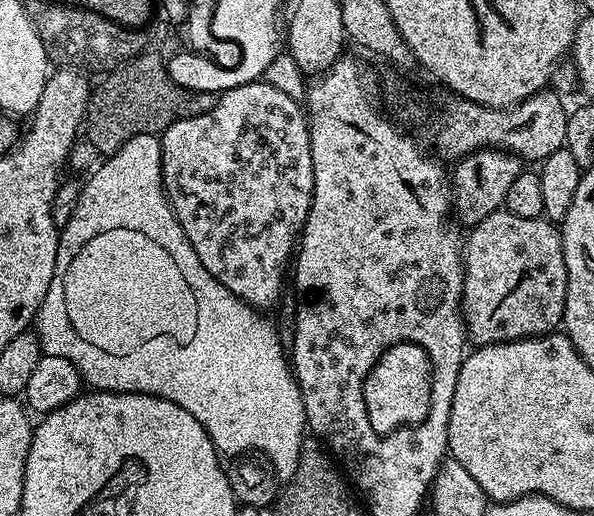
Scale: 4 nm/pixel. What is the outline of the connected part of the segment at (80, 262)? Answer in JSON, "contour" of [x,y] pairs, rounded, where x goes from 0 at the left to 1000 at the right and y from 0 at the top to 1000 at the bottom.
{"contour":[[[234,260],[212,271],[190,298],[173,308],[175,316],[157,333],[135,362],[131,403],[125,403],[125,419],[101,446],[98,496],[91,519],[91,543],[84,543],[84,566],[71,581],[61,607],[57,643],[67,661],[74,686],[104,690],[104,698],[118,698],[125,713],[131,713],[136,734],[148,740],[157,758],[177,756],[194,764],[251,764],[286,775],[300,783],[300,791],[313,791],[340,822],[340,829],[364,862],[365,874],[377,884],[402,884],[412,876],[436,876],[458,893],[458,905],[473,936],[485,934],[502,907],[505,862],[512,859],[515,820],[512,816],[512,785],[505,754],[498,750],[498,727],[493,725],[481,671],[471,665],[471,647],[465,632],[451,616],[443,616],[439,603],[429,593],[418,593],[394,566],[387,566],[347,519],[340,519],[340,504],[333,504],[333,488],[320,473],[313,450],[300,434],[290,399],[276,378],[273,349],[273,287],[269,269],[261,260]]]}

